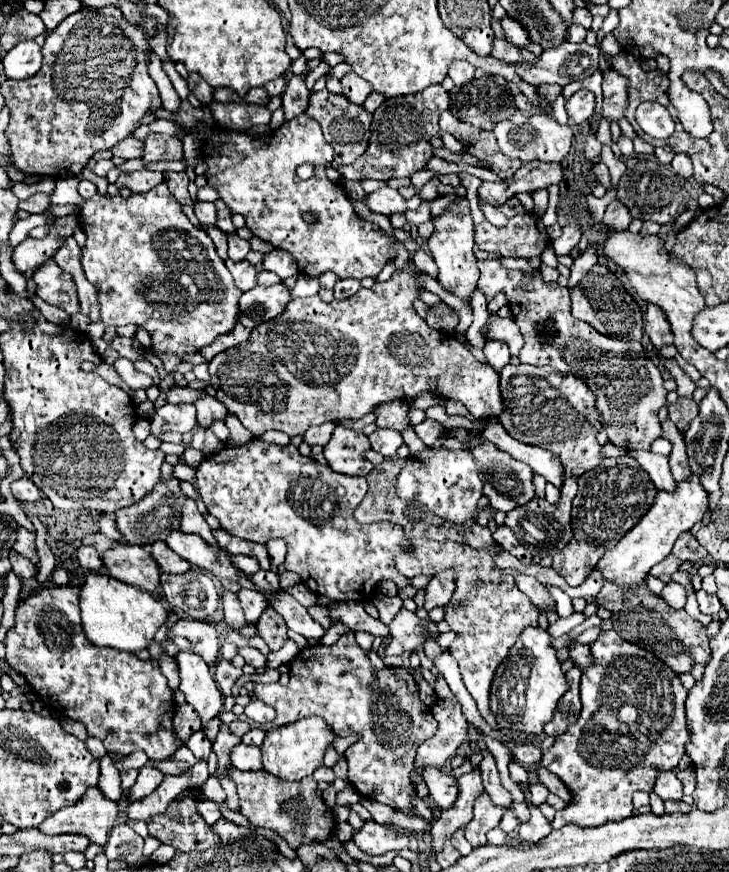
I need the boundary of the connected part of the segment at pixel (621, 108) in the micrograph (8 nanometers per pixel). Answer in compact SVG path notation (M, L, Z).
M608 69L602 79L602 91L604 91L604 105L602 115L618 121L628 105L628 81L626 77L618 75L614 69Z

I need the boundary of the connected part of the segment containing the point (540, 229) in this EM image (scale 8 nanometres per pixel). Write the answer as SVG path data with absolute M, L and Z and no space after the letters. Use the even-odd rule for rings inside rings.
M534 213L516 215L504 229L490 223L476 225L476 245L488 253L500 253L502 257L540 257L548 245L548 233L540 217Z

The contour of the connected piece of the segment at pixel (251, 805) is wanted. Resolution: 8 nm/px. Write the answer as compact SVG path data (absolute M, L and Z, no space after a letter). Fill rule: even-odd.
M230 767L228 775L240 797L240 813L250 821L250 825L256 827L268 827L274 829L292 849L296 849L302 843L312 843L312 841L326 841L336 823L334 823L334 813L324 805L324 801L318 797L318 805L306 805L298 797L298 787L300 783L290 783L284 779L278 779L266 771L238 771L236 767Z

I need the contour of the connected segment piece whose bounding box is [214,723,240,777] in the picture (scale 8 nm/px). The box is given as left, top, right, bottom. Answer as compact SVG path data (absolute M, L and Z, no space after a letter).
M222 723L220 725L220 731L218 731L218 735L216 735L216 741L214 741L214 751L216 751L216 755L218 755L218 761L220 761L220 775L224 775L226 777L226 769L228 769L228 765L230 765L230 751L232 751L232 747L236 747L240 743L240 737L236 737L236 735L232 735L230 733L230 727L226 725L226 723Z

